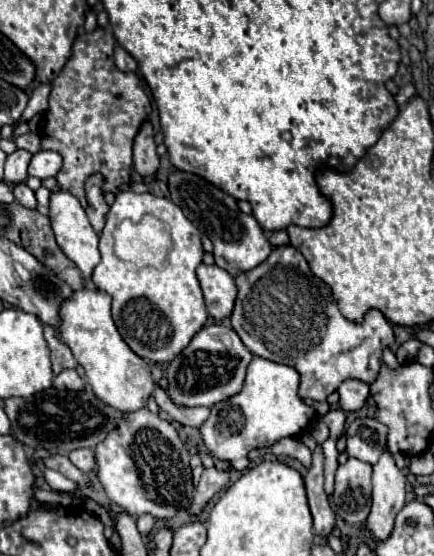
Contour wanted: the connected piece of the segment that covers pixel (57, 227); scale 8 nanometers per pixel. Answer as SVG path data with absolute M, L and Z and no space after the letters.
M62 190L52 192L52 196L50 196L50 220L52 220L52 230L56 234L56 242L58 242L60 250L78 266L84 282L90 282L92 270L100 262L100 252L98 252L98 234L92 230L84 208L70 192L62 192Z

